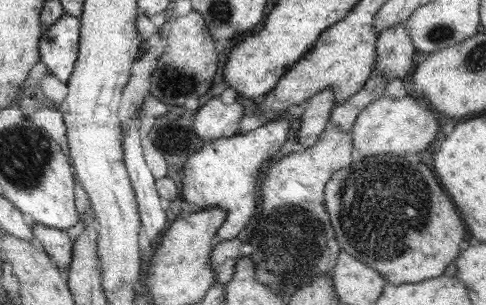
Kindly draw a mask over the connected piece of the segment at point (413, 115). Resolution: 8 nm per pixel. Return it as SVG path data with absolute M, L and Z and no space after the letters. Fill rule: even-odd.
M411 94L398 99L383 96L366 105L350 129L355 150L361 157L377 155L403 157L407 153L425 151L427 145L435 139L439 129L439 121L435 119L435 113L427 107L429 105L426 102Z

